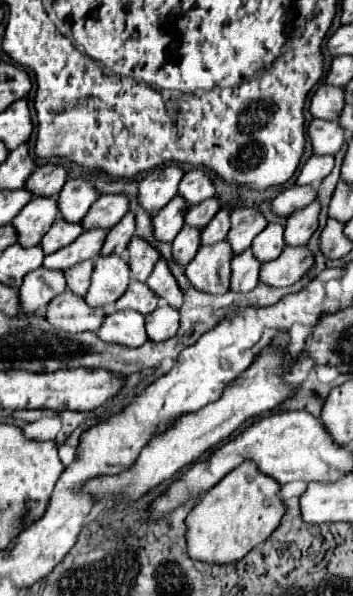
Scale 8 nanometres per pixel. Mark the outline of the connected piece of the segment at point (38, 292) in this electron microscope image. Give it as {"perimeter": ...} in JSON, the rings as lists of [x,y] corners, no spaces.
{"perimeter":[[[38,267],[26,273],[22,287],[18,291],[20,313],[34,313],[40,307],[48,305],[58,293],[66,291],[66,279],[62,271]]]}

